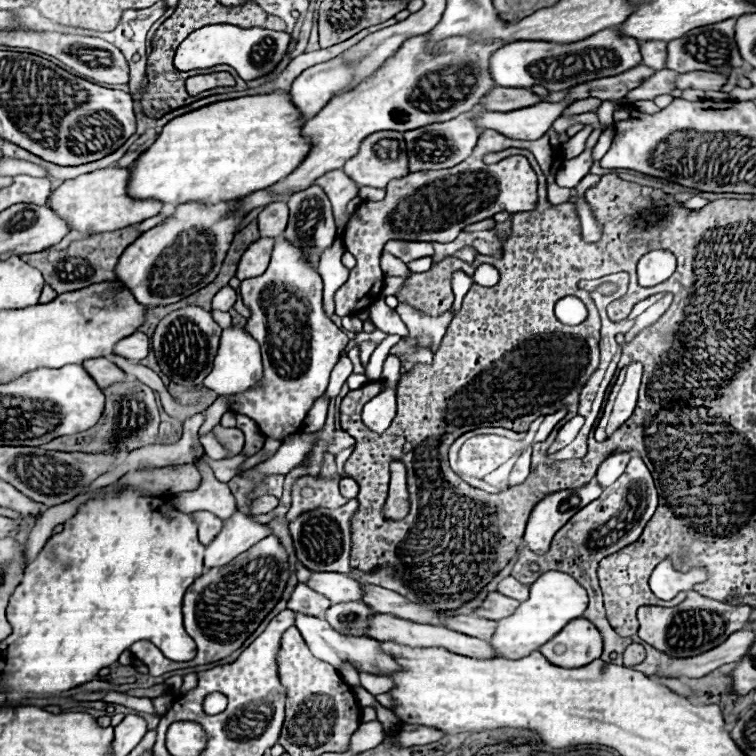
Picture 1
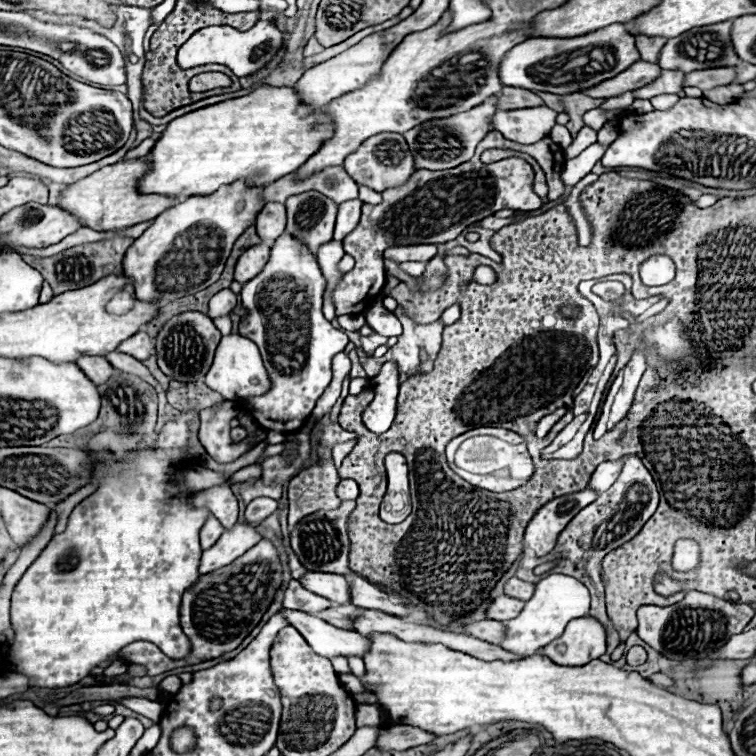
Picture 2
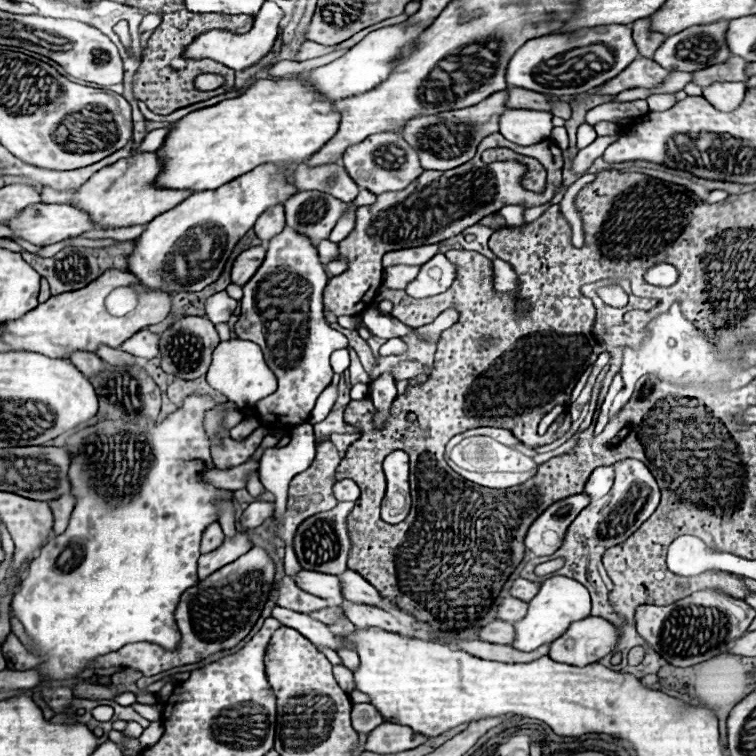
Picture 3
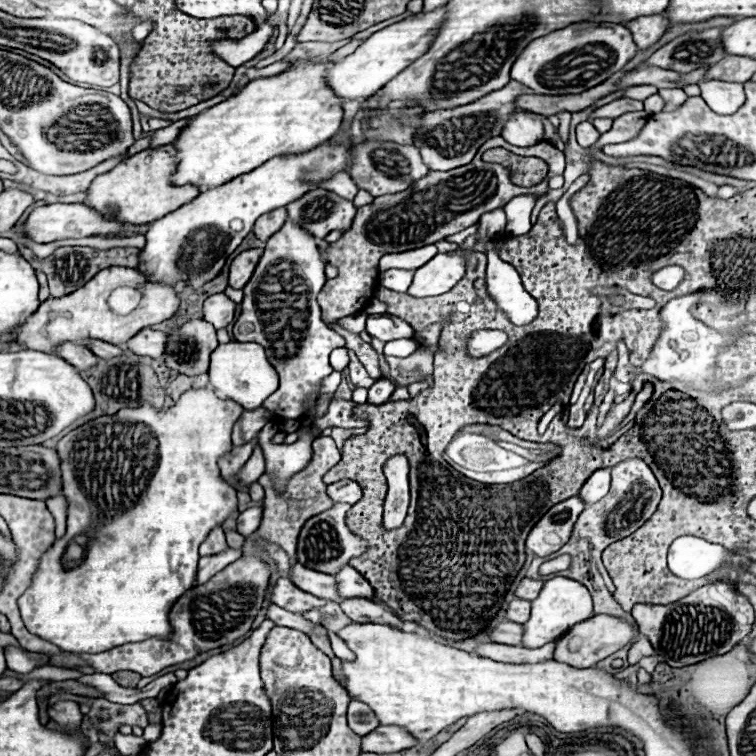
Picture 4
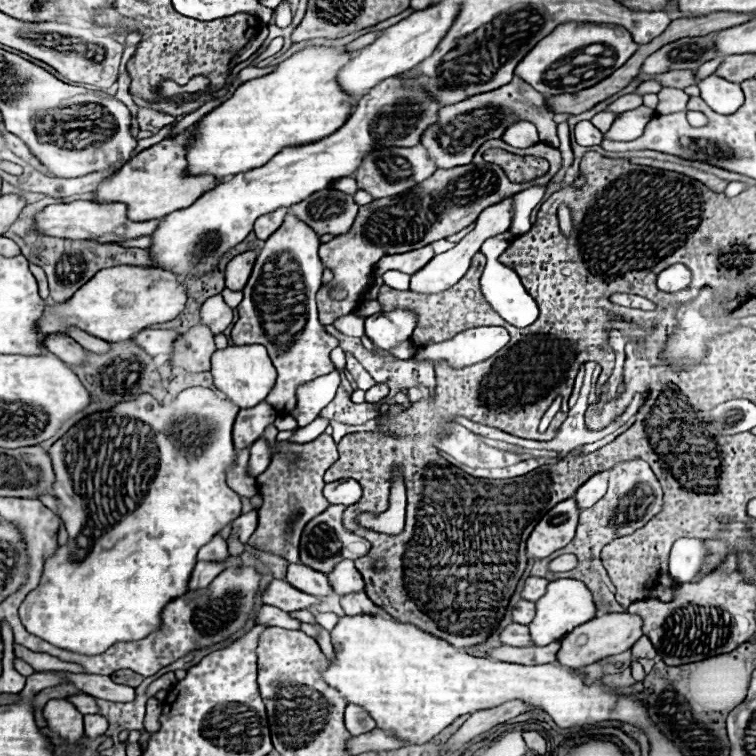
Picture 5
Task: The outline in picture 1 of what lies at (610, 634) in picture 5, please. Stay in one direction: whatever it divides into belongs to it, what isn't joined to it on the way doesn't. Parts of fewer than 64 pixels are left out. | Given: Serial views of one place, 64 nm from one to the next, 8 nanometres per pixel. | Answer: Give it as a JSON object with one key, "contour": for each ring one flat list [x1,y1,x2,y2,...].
{"contour":[[576,618,538,650,548,658,548,662,556,666,580,668,600,658,602,636,596,630,596,626,592,626,588,620]]}

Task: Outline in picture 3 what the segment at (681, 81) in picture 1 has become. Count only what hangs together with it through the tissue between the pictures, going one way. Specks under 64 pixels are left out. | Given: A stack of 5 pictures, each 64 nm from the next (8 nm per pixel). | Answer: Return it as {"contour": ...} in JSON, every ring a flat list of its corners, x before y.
{"contour":[[732,56,726,64,716,64,716,68,704,68,704,72,692,72,692,82,700,88,706,88,714,82,746,82,744,68,746,60]]}

